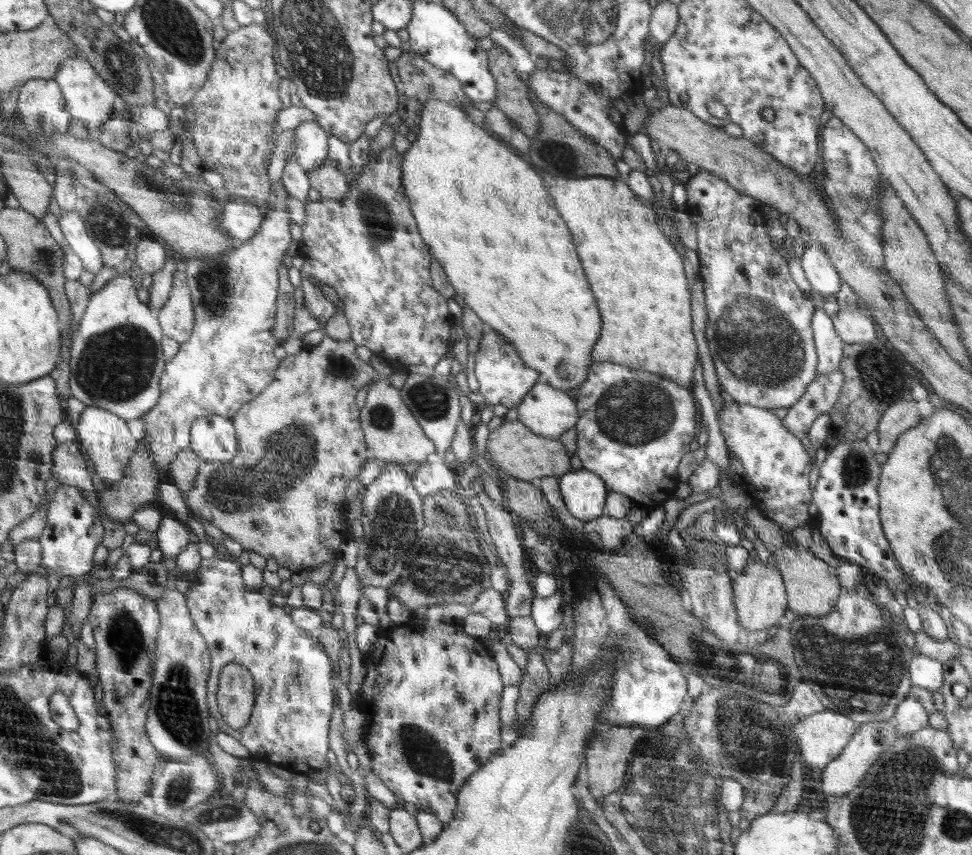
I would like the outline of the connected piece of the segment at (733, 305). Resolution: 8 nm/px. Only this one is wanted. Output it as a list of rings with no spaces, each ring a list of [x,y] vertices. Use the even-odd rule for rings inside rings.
[[[702,168],[687,179],[685,189],[687,201],[683,210],[688,214],[692,223],[696,225],[697,255],[699,256],[701,264],[699,276],[704,282],[704,288],[706,288],[705,299],[708,314],[706,340],[708,340],[708,346],[710,346],[710,354],[712,354],[712,359],[715,364],[719,386],[724,392],[728,392],[737,403],[750,403],[752,406],[771,410],[792,407],[806,394],[807,388],[815,379],[816,350],[814,350],[814,337],[813,330],[810,328],[810,318],[812,318],[817,307],[812,303],[812,298],[806,295],[792,278],[790,278],[787,261],[782,260],[782,258],[776,254],[776,250],[772,248],[770,238],[768,238],[768,234],[766,234],[766,220],[762,218],[763,206],[761,200],[754,200],[754,197],[750,198],[747,193],[732,188],[732,185],[729,185],[723,178],[717,177],[715,173],[711,173],[709,170]]]

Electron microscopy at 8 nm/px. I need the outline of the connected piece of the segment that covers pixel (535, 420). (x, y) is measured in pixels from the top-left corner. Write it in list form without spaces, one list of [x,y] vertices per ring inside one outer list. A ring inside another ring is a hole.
[[[544,381],[535,384],[516,407],[518,419],[532,432],[554,439],[579,420],[578,404],[564,391]]]

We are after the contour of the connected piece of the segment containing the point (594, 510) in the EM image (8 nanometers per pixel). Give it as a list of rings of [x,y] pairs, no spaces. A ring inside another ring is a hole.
[[[570,470],[559,477],[559,489],[566,508],[576,518],[587,522],[604,514],[609,491],[598,473]]]

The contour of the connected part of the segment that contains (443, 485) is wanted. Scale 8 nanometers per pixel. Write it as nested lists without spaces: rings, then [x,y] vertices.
[[[446,462],[422,463],[411,481],[420,496],[430,496],[442,489],[461,489]]]

